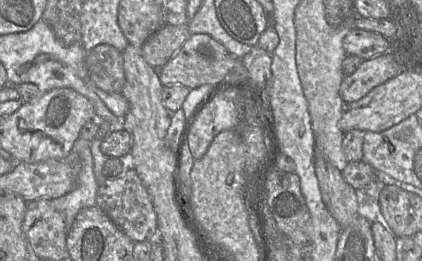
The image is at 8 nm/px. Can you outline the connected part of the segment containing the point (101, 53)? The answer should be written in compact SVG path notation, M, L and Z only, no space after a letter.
M100 44L86 54L90 80L107 93L121 93L125 84L122 53L115 47Z

